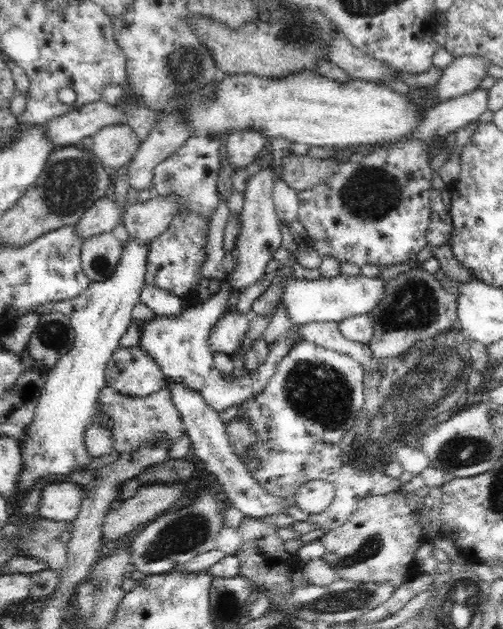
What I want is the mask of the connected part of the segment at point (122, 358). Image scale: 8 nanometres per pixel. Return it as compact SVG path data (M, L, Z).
M140 345L118 347L108 360L106 385L124 396L145 397L164 388L166 377Z

